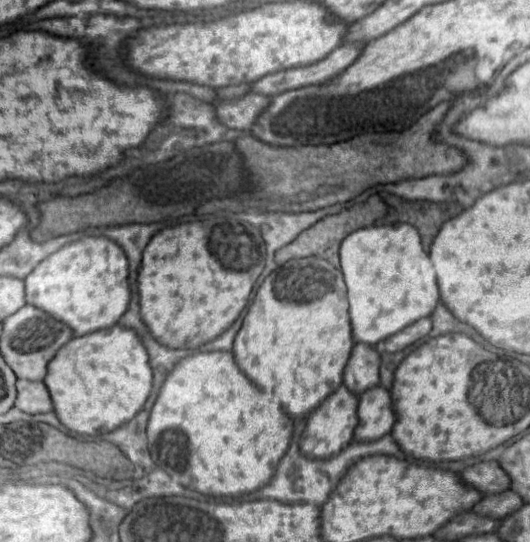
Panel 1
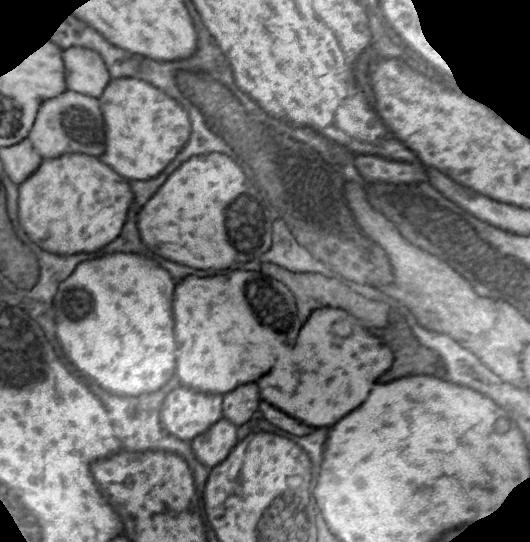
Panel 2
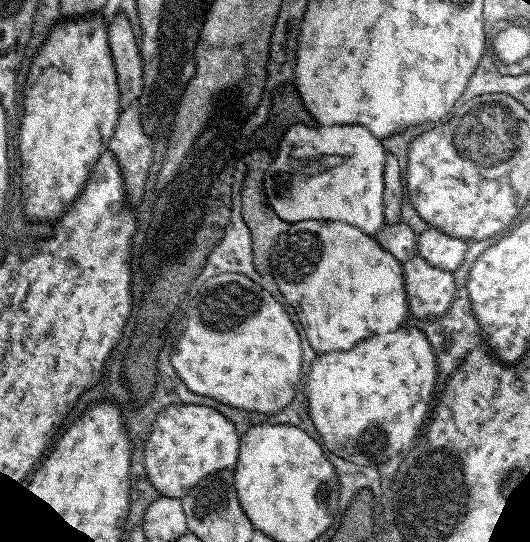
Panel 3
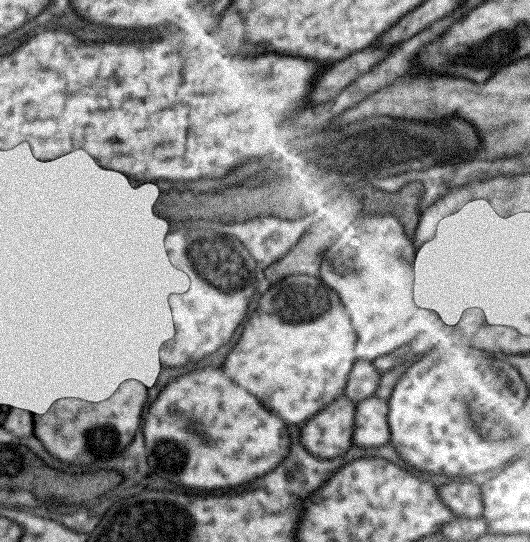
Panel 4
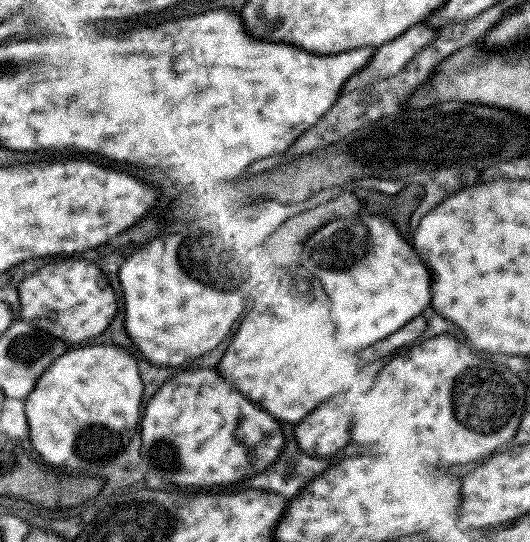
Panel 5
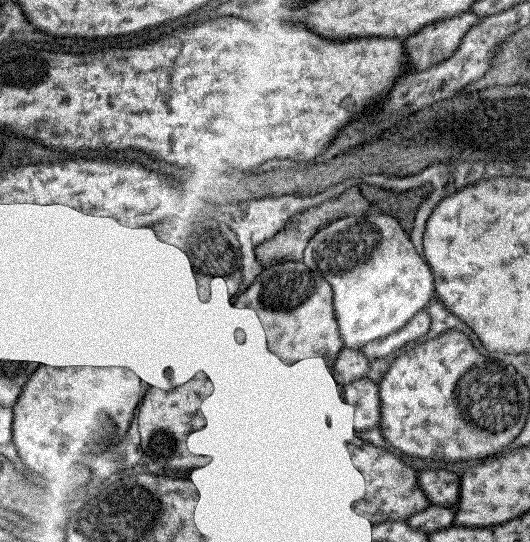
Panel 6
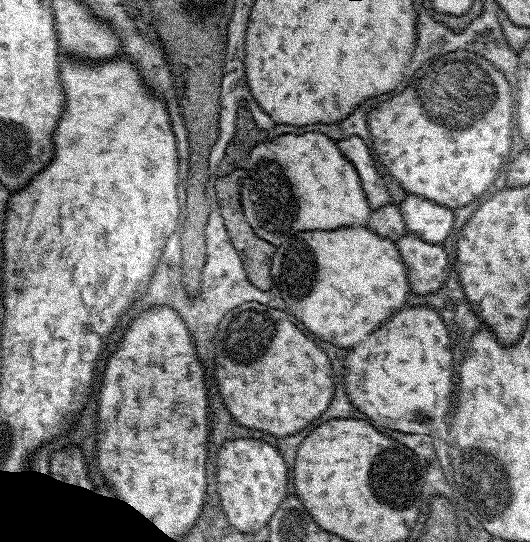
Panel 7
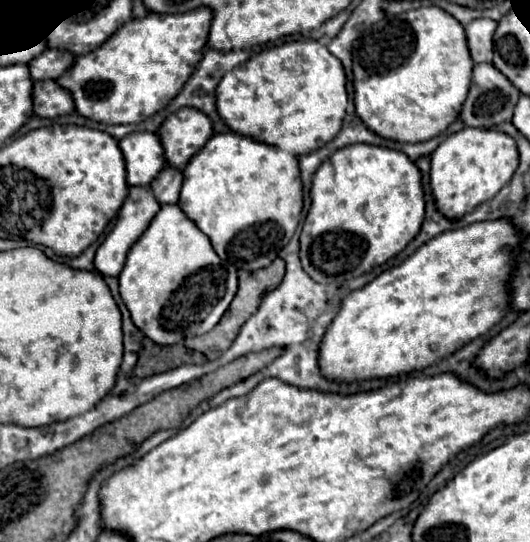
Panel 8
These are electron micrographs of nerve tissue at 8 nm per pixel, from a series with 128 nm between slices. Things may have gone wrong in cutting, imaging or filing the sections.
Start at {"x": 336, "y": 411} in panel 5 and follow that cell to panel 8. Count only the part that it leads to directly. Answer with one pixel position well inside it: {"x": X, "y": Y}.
{"x": 183, "y": 132}

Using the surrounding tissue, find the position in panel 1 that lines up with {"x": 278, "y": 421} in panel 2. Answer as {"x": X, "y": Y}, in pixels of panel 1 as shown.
{"x": 398, "y": 342}

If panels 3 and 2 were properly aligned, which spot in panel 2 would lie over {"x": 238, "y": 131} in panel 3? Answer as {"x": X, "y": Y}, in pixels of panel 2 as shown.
{"x": 409, "y": 303}

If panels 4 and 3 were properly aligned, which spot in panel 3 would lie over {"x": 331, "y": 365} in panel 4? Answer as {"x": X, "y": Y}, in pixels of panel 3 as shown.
{"x": 370, "y": 260}

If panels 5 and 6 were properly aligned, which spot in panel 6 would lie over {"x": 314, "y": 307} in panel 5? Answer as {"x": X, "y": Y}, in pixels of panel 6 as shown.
{"x": 326, "y": 300}

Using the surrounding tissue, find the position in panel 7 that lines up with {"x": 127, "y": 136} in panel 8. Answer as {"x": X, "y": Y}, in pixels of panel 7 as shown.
{"x": 453, "y": 225}

